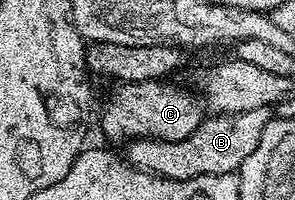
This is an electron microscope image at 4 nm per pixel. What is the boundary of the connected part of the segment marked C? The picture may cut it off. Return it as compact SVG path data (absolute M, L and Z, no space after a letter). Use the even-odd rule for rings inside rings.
M166 81L125 82L116 85L111 99L103 106L99 126L111 142L126 144L136 138L152 138L156 142L185 140L202 124L205 107L194 93L182 90L179 86L166 86Z

